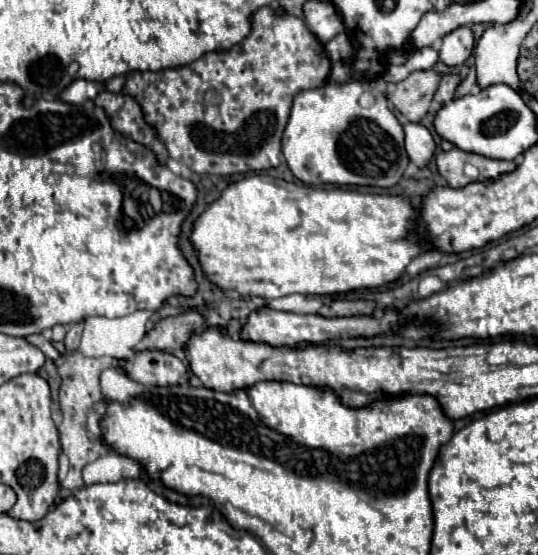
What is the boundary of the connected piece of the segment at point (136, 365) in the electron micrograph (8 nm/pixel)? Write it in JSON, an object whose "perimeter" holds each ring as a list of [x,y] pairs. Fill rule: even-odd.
{"perimeter":[[[141,351],[135,359],[121,361],[125,373],[141,385],[185,385],[189,365],[171,353]]]}

